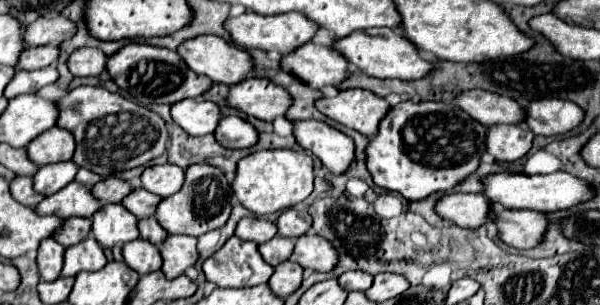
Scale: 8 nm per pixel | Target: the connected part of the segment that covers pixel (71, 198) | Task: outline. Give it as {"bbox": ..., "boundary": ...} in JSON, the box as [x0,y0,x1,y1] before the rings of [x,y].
{"bbox":[35,182,103,220],"boundary":[[[71,182],[63,190],[43,198],[35,206],[35,212],[37,214],[55,214],[61,220],[71,218],[71,216],[85,216],[85,218],[89,218],[101,206],[103,206],[103,202],[95,200],[87,186],[83,186],[79,182]]]}

